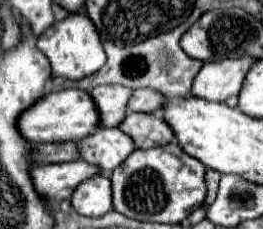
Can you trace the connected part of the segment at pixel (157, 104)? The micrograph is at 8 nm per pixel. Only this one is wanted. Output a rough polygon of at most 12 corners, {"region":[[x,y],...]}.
{"region":[[149,88],[133,90],[131,112],[159,112],[165,98]]}

